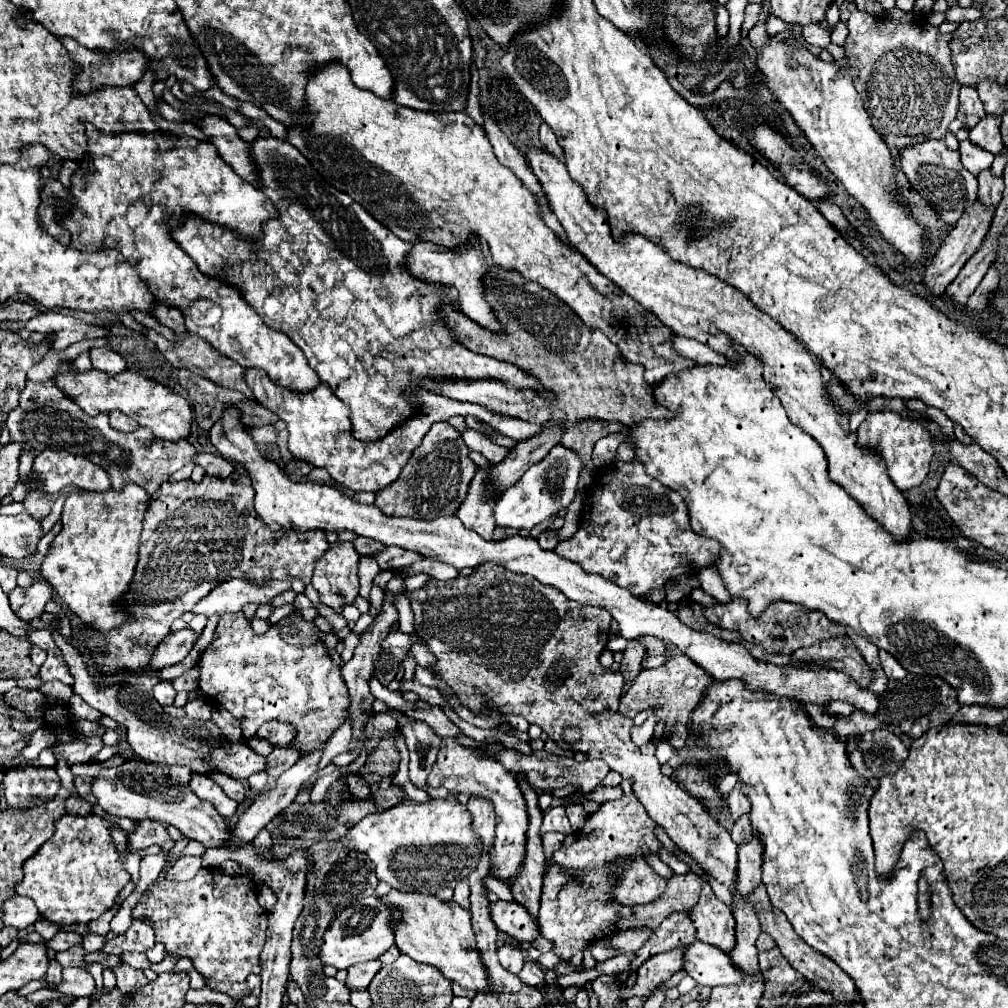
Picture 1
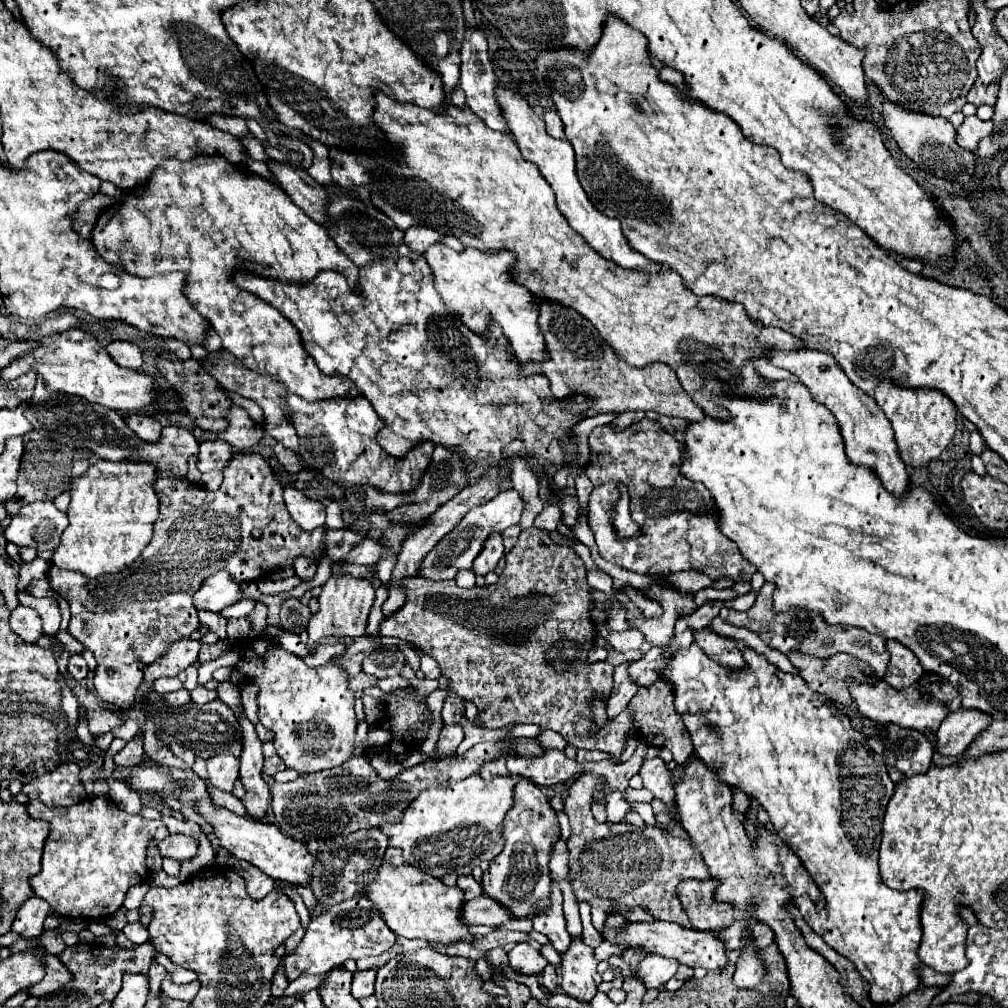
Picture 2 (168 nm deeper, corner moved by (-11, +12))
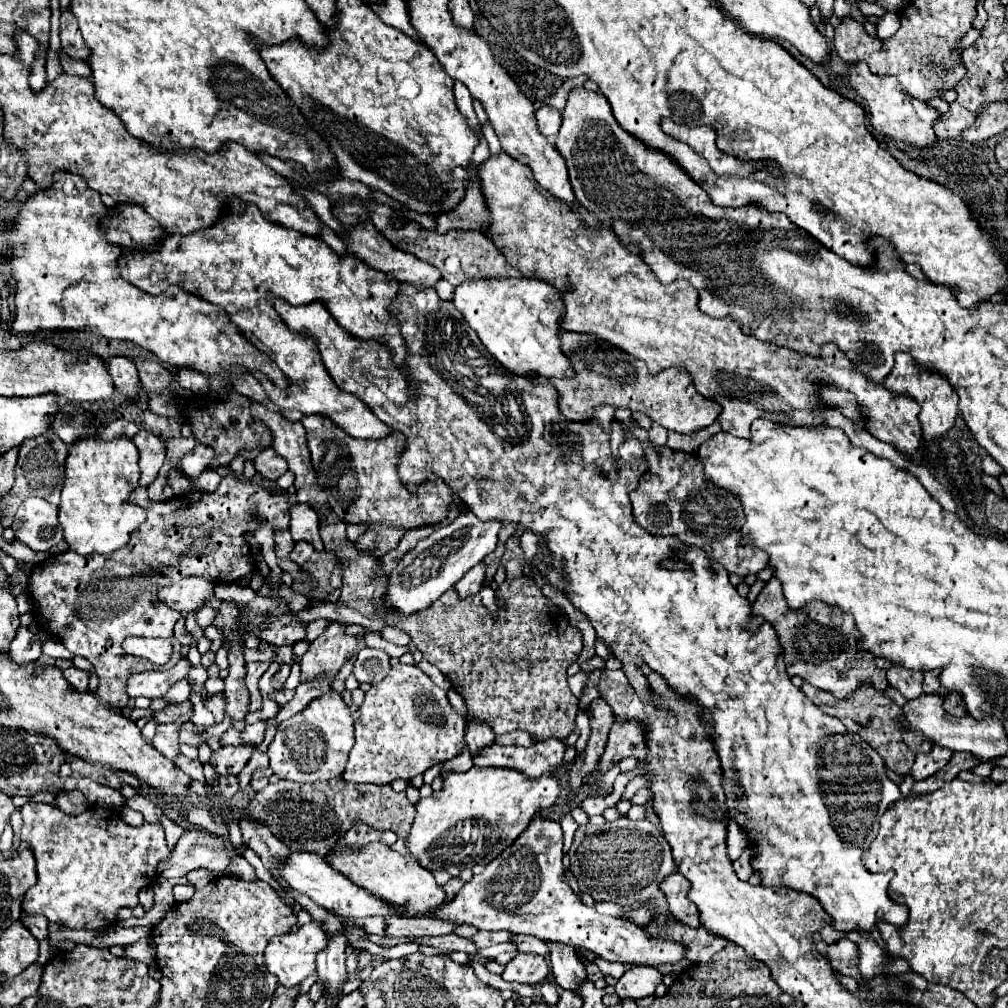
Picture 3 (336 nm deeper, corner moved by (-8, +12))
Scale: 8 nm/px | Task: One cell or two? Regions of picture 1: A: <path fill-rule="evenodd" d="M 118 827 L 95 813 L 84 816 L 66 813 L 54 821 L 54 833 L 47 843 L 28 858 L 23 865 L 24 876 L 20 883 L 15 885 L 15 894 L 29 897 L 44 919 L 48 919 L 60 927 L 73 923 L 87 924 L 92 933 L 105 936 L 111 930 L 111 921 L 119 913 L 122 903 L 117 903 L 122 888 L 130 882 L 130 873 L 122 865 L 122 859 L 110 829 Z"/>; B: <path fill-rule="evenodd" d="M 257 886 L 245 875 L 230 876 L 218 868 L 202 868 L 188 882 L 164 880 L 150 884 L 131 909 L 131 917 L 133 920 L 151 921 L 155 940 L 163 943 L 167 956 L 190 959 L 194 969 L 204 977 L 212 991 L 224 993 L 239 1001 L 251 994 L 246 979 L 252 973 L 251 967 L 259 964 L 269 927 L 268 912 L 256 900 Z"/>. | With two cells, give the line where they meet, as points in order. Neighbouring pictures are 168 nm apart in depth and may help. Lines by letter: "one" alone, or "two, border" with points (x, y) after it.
A: two, border (117, 903), (97, 918), (86, 923)
B: one

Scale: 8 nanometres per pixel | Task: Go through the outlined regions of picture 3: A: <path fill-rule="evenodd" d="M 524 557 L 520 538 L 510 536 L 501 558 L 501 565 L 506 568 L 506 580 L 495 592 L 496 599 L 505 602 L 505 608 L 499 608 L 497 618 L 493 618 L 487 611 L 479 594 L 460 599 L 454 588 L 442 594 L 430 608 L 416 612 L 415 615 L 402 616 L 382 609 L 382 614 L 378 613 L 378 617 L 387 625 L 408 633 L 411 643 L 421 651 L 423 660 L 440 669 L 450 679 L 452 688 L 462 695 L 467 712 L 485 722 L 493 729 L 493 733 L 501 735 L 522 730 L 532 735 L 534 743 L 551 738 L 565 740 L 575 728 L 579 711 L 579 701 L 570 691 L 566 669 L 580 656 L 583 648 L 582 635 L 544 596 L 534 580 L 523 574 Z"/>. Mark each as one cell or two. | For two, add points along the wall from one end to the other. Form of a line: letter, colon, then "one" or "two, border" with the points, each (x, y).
A: one

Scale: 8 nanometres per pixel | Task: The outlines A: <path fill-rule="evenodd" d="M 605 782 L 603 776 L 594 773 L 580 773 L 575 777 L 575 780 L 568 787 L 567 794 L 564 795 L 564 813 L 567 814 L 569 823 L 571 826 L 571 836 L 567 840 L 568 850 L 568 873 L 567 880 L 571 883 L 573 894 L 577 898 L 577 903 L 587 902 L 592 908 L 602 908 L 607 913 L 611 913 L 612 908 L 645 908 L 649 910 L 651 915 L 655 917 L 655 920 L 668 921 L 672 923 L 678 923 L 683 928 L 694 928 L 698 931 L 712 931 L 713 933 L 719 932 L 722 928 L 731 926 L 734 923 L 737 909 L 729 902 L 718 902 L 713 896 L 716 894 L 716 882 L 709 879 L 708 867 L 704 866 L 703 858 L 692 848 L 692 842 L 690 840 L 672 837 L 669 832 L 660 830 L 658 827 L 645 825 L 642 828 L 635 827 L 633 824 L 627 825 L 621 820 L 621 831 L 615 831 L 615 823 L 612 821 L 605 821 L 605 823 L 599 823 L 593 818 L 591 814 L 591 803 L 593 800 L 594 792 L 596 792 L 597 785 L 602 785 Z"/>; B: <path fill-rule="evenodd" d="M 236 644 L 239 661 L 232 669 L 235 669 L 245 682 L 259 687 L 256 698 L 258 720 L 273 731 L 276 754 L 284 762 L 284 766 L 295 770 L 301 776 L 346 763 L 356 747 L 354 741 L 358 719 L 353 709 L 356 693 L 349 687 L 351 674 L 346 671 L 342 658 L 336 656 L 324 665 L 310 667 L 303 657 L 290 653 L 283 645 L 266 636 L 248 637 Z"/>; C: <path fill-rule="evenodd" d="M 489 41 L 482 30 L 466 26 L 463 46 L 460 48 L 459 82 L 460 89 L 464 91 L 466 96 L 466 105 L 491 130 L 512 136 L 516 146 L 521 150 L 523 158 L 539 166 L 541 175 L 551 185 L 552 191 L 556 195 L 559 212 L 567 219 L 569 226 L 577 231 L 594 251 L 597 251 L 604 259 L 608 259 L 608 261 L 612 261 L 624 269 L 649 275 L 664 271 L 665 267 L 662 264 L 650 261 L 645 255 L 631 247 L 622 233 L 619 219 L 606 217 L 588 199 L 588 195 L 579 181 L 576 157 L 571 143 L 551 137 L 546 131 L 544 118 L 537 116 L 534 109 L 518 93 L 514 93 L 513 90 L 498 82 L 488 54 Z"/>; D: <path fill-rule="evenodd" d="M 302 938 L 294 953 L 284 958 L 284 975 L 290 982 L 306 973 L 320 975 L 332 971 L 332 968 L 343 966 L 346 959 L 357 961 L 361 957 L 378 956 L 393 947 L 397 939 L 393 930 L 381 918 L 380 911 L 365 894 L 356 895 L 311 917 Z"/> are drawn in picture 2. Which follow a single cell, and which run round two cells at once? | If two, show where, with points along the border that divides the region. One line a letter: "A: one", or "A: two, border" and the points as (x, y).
A: two, border (708, 879), (685, 878), (677, 886), (679, 902), (692, 927)
B: one
C: two, border (499, 83), (495, 87), (494, 93), (510, 134)
D: one

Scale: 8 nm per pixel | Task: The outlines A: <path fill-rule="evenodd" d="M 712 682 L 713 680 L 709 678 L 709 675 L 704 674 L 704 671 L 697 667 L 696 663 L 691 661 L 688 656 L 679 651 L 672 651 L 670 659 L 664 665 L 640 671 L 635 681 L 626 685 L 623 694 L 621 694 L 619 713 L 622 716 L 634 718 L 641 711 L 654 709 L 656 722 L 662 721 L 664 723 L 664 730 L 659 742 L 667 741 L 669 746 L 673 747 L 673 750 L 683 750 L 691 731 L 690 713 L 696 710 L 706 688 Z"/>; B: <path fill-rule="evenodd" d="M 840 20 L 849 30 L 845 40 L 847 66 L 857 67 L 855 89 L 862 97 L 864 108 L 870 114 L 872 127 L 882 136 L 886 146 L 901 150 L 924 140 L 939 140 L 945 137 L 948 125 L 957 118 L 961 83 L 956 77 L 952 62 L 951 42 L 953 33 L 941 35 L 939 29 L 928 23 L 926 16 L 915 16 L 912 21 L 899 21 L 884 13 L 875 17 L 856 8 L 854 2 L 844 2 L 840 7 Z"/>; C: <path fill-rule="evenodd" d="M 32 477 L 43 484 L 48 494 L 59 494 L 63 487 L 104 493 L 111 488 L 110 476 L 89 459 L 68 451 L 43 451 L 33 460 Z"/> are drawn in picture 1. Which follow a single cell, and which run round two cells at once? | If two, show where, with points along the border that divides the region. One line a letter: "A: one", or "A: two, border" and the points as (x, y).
A: one
B: one
C: one

